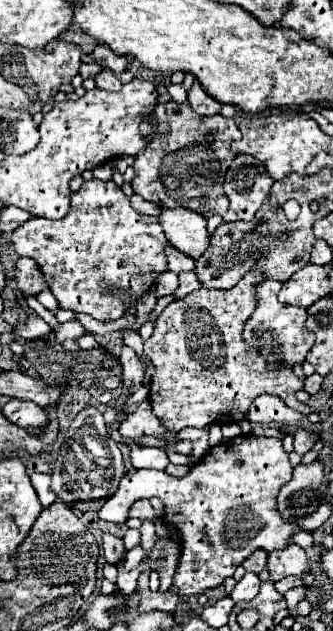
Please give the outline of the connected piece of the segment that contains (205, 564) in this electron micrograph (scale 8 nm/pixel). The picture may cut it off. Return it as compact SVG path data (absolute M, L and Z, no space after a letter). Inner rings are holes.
M240 435L230 441L222 441L188 471L184 477L172 477L166 471L138 469L136 473L126 473L120 479L118 491L106 500L98 511L100 519L116 523L124 523L129 518L129 509L136 499L157 497L164 503L162 521L180 535L182 553L174 573L174 587L180 595L198 595L206 589L218 587L226 577L234 573L234 569L256 549L274 551L290 543L290 535L296 527L284 521L276 511L276 491L292 477L292 465L288 461L288 453L282 449L282 441L272 437L254 437Z

